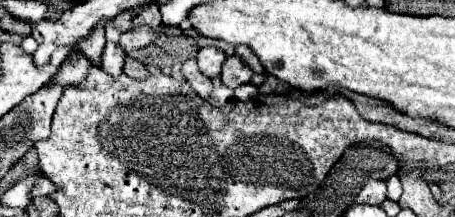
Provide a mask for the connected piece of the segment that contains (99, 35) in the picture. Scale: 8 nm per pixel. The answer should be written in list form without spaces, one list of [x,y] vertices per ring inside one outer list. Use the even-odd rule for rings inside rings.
[[[110,20],[98,22],[98,24],[92,28],[90,36],[80,38],[80,40],[76,42],[78,48],[82,50],[82,52],[92,60],[92,64],[96,64],[96,66],[100,66],[100,54],[102,54],[104,44],[106,44],[106,38],[104,38],[104,28],[106,28],[106,24],[110,24]]]

